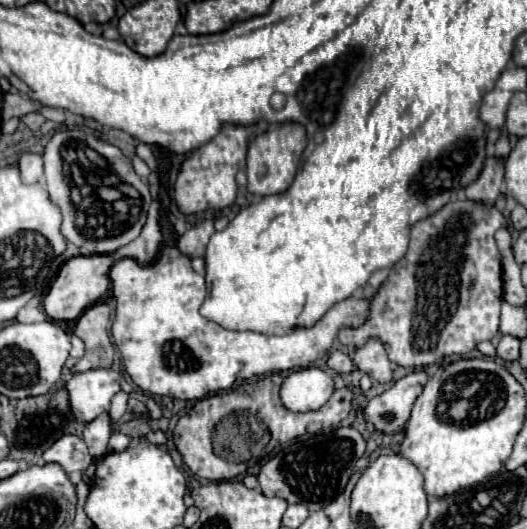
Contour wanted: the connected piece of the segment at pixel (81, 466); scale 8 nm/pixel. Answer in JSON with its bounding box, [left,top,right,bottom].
[43,434,93,474]

